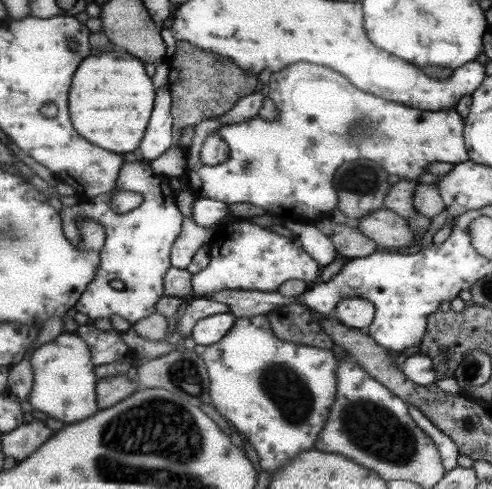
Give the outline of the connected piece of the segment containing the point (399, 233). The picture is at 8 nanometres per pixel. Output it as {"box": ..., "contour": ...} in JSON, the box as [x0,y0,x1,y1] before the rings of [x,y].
{"box":[352,208,416,249],"contour":[[[380,208],[362,218],[352,221],[372,241],[376,241],[380,249],[408,248],[416,243],[416,236],[403,219],[395,211]]]}

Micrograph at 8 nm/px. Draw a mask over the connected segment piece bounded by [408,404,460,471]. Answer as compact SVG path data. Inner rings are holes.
M411 407L410 413L415 422L434 440L436 446L439 448L439 454L443 460L444 466L447 471L458 467L457 460L459 458L458 448L450 436L446 436L437 426L434 426L430 419L420 412L420 409Z

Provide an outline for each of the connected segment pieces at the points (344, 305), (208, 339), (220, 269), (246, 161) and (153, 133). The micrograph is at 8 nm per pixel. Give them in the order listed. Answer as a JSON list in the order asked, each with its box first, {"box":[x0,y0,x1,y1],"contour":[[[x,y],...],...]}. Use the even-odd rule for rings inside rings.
[{"box":[332,295,375,331],"contour":[[[356,295],[356,297],[346,297],[336,305],[332,316],[343,326],[366,331],[372,322],[375,321],[375,306],[372,301]]]},{"box":[192,312,237,346],"contour":[[[230,312],[213,314],[196,324],[192,340],[199,346],[211,346],[217,344],[235,327],[237,319]]]},{"box":[191,221,322,298],"contour":[[[250,221],[236,222],[226,226],[226,230],[219,229],[217,237],[208,245],[210,263],[204,270],[192,274],[191,298],[204,297],[222,289],[277,292],[278,286],[286,280],[310,282],[318,278],[322,270],[295,235],[286,237]]]},{"box":[185,61,470,223],"contour":[[[300,61],[294,65],[288,65],[288,68],[284,68],[281,71],[273,72],[269,83],[270,92],[268,93],[268,97],[274,101],[276,109],[279,110],[279,118],[276,118],[276,121],[268,123],[266,119],[259,119],[257,117],[256,119],[245,122],[224,124],[220,123],[218,116],[216,116],[216,118],[205,120],[195,126],[192,145],[185,150],[187,155],[185,174],[188,177],[190,190],[196,196],[200,198],[211,198],[228,204],[234,204],[234,202],[248,202],[254,204],[254,206],[260,206],[260,208],[263,208],[268,214],[277,216],[283,220],[317,223],[317,221],[322,218],[329,217],[332,210],[339,204],[339,193],[335,187],[335,173],[338,172],[339,166],[342,166],[345,162],[368,158],[371,161],[380,163],[380,166],[384,167],[389,175],[397,174],[402,179],[418,181],[423,173],[428,172],[426,166],[432,164],[432,162],[448,162],[448,164],[457,165],[469,160],[470,155],[468,154],[466,139],[464,138],[466,120],[460,116],[456,108],[432,112],[404,106],[404,104],[400,102],[390,102],[390,100],[386,98],[378,98],[378,96],[366,94],[367,91],[360,90],[349,78],[340,74],[339,71],[332,70],[327,66],[310,64],[304,61]],[[212,133],[214,133],[214,135],[218,133],[220,139],[226,141],[228,149],[230,149],[230,152],[228,152],[228,160],[224,160],[224,162],[220,162],[220,164],[216,164],[216,166],[208,166],[207,163],[203,162],[202,158],[204,141],[207,140],[208,136],[212,136]]]},{"box":[137,84,174,160],"contour":[[[168,84],[156,89],[156,114],[150,118],[152,126],[144,138],[144,146],[137,153],[146,160],[156,160],[174,144],[172,92]]]}]

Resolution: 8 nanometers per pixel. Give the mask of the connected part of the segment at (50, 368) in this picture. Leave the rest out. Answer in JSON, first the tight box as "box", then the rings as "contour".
{"box":[29,332,99,424],"contour":[[[64,332],[54,341],[42,344],[36,349],[30,358],[30,363],[32,364],[34,385],[29,396],[29,402],[36,410],[40,410],[40,412],[44,412],[56,420],[62,420],[66,424],[86,420],[88,416],[95,415],[99,411],[98,396],[96,395],[98,375],[95,373],[91,350],[84,339],[79,338],[74,333]]]}

